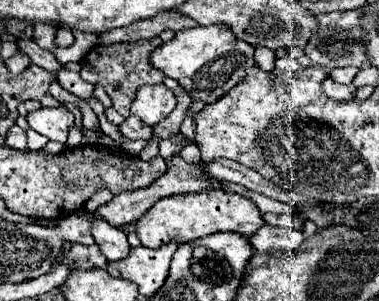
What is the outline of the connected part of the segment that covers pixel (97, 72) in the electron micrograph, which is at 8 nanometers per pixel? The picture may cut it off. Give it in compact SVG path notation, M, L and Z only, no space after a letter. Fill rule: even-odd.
M152 38L152 40L140 40L140 42L94 46L82 60L80 76L90 84L102 84L114 104L114 110L126 118L130 116L130 104L134 102L136 90L144 84L158 84L164 80L164 74L150 66L150 52L160 44L162 44L160 38Z

